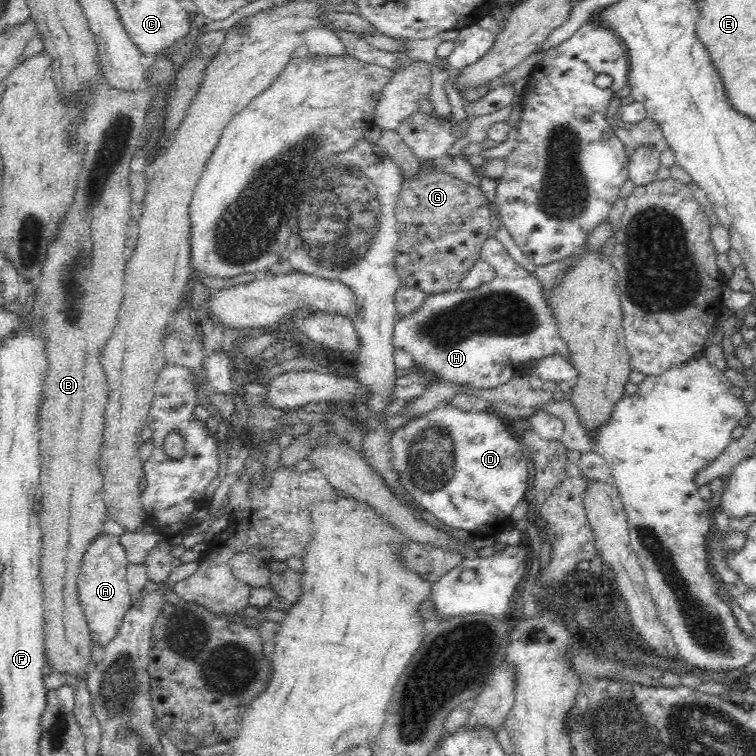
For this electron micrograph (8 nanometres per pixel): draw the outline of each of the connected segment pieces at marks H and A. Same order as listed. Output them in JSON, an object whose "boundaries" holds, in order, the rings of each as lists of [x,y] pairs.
{"boundaries":[[[[496,237],[484,242],[480,258],[496,269],[496,276],[474,290],[427,295],[416,312],[395,321],[392,346],[411,352],[415,368],[472,389],[494,388],[514,375],[528,374],[529,358],[559,354],[572,363],[542,281],[516,263]]],[[[98,534],[84,551],[78,577],[78,594],[81,607],[86,613],[92,640],[102,646],[116,634],[125,612],[133,606],[129,597],[126,568],[129,564],[126,549],[118,536]]]]}

